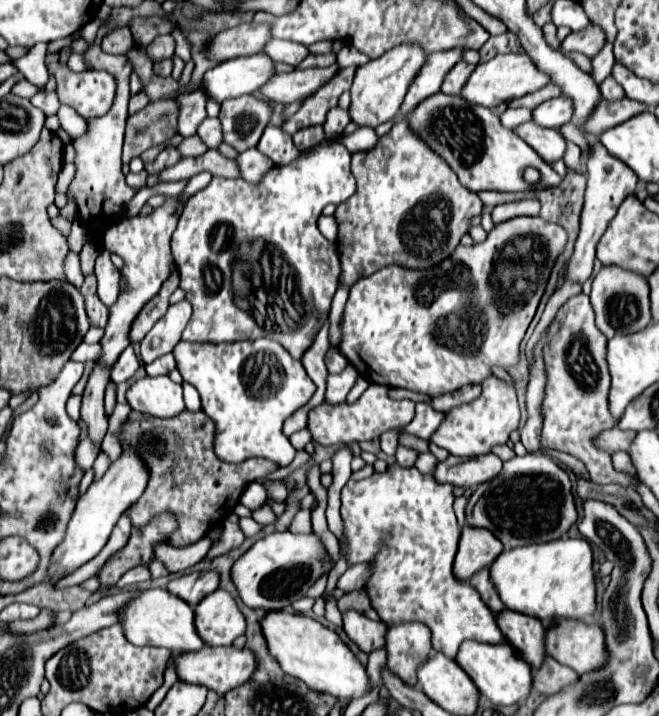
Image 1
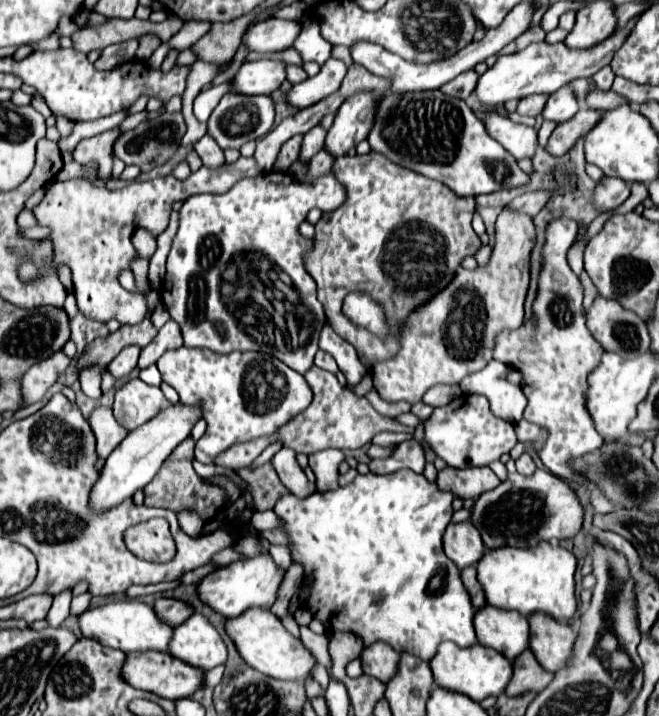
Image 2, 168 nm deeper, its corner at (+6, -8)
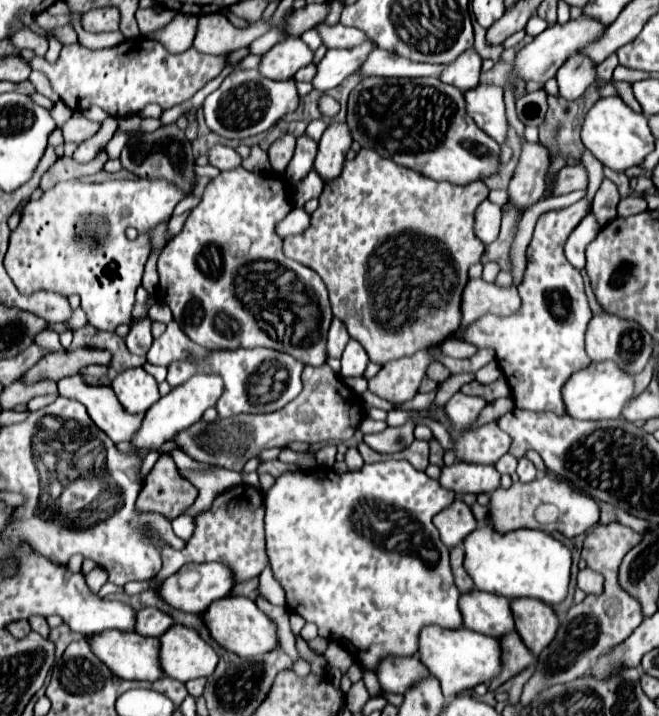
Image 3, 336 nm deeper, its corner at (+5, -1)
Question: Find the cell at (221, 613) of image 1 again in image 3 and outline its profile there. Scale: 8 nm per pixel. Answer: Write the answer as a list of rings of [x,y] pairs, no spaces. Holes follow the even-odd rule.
[[[175,623],[159,639],[161,639],[161,667],[165,667],[165,675],[171,679],[179,679],[185,683],[195,677],[209,677],[213,673],[213,669],[217,667],[219,657],[217,657],[215,649],[193,627]]]

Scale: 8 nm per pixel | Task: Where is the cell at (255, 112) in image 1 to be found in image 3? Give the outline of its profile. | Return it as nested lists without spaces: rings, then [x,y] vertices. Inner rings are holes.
[[[257,69],[249,71],[231,71],[227,79],[221,83],[217,91],[207,95],[203,101],[203,113],[207,127],[225,137],[225,139],[247,139],[259,133],[265,133],[275,125],[281,117],[295,111],[299,103],[299,95],[295,89],[295,81],[271,81],[259,75]]]

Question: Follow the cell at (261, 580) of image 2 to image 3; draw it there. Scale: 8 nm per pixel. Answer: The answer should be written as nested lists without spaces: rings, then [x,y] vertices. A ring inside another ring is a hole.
[[[189,563],[183,569],[179,569],[175,575],[165,579],[165,583],[159,589],[159,595],[169,605],[173,605],[175,609],[181,609],[181,611],[187,611],[187,613],[203,613],[203,611],[207,611],[207,607],[213,601],[219,601],[219,599],[231,595],[235,585],[237,585],[235,573],[223,563],[201,563],[201,565]]]

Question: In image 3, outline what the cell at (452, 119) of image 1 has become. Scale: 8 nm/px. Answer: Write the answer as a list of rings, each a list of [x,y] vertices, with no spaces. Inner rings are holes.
[[[437,77],[419,79],[365,79],[349,95],[347,123],[351,127],[353,141],[365,149],[377,151],[381,157],[409,167],[429,179],[449,181],[455,185],[467,185],[483,181],[499,171],[501,147],[485,131],[481,131],[467,115],[467,103],[461,89],[441,83]]]

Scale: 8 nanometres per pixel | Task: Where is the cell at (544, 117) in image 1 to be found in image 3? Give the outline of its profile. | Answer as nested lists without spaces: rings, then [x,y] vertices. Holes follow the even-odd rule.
[[[573,55],[561,65],[555,79],[559,83],[559,95],[567,101],[575,101],[597,79],[595,65],[583,55]]]

